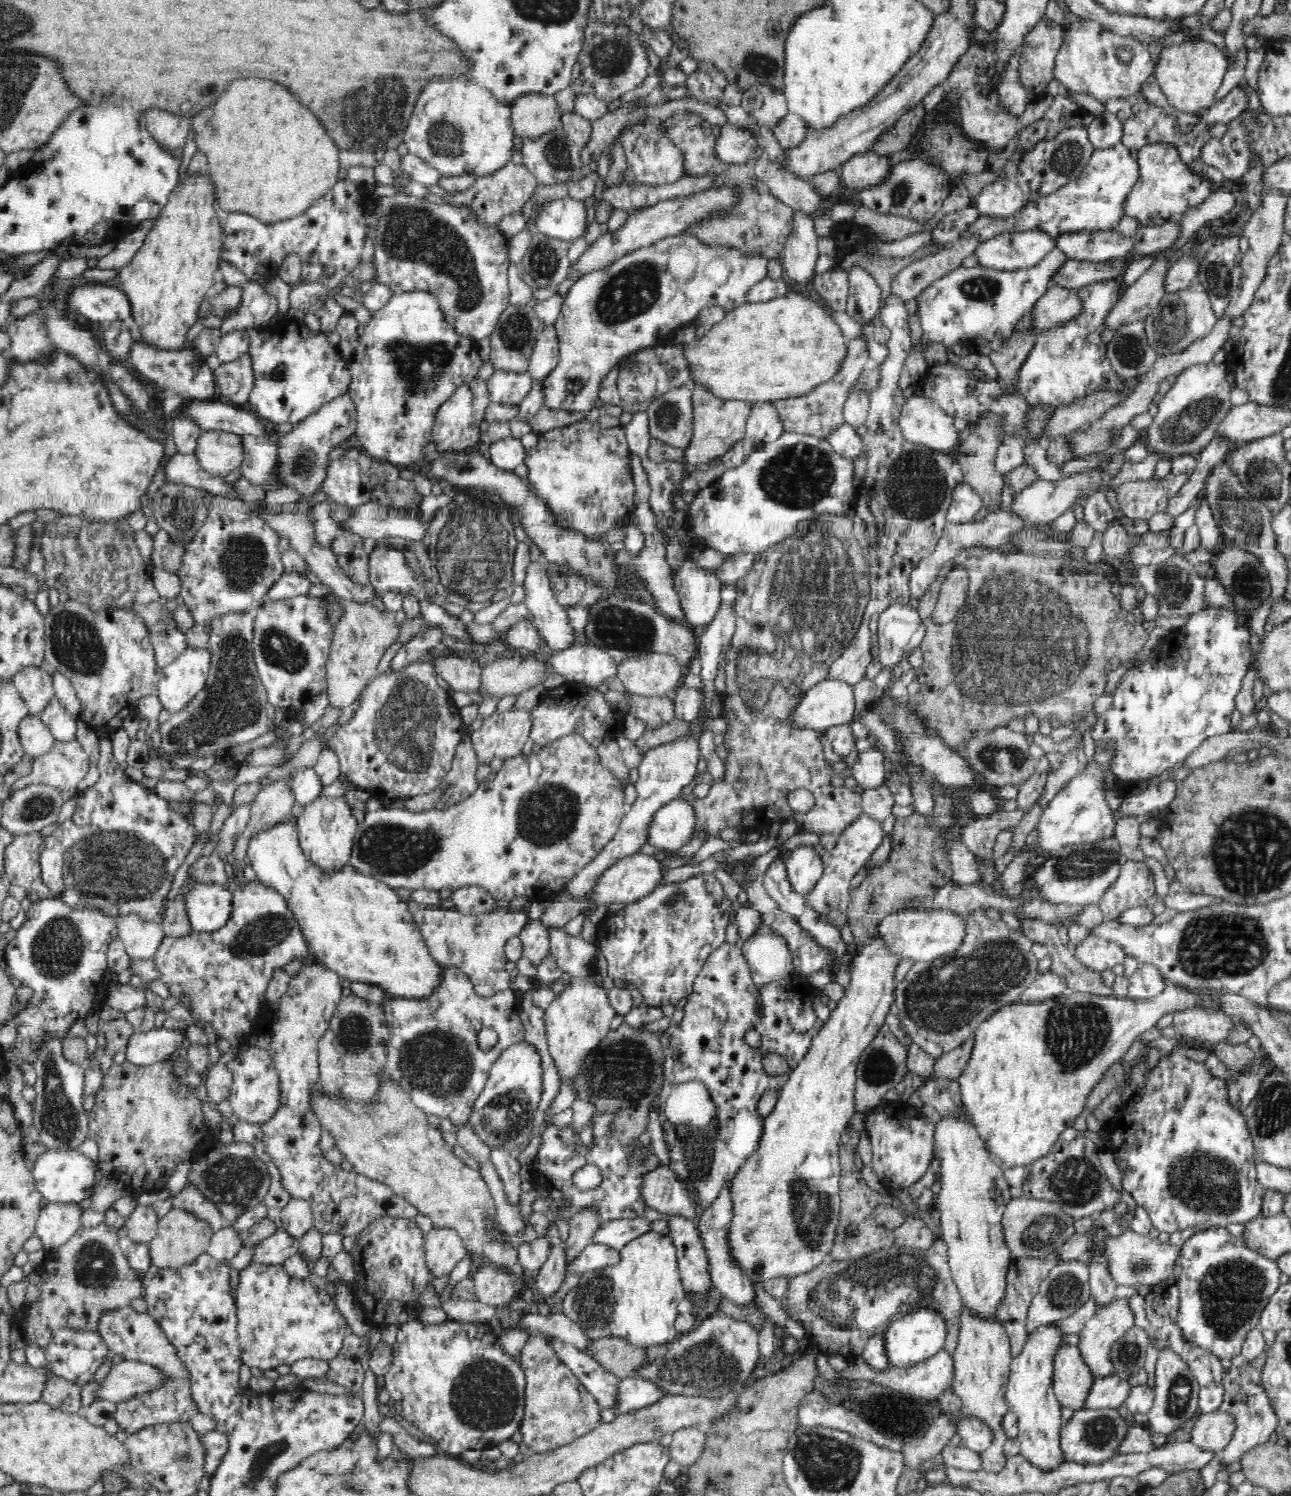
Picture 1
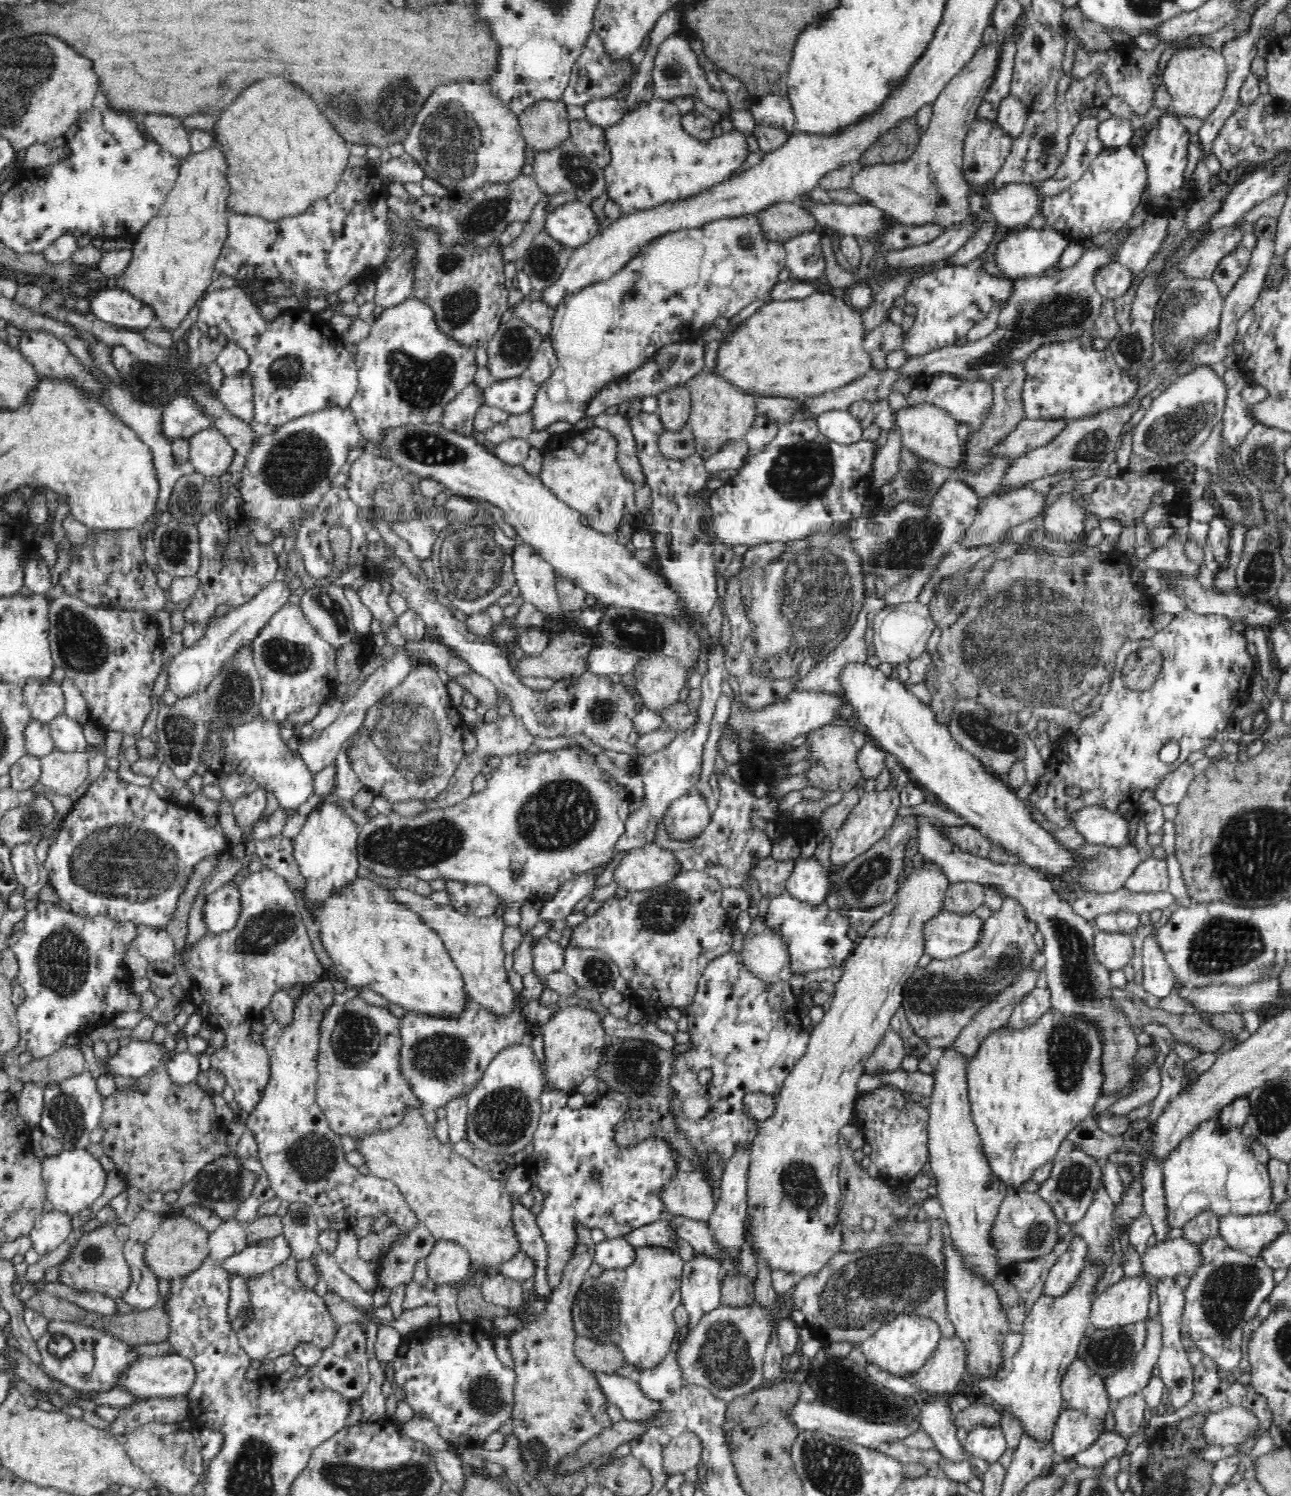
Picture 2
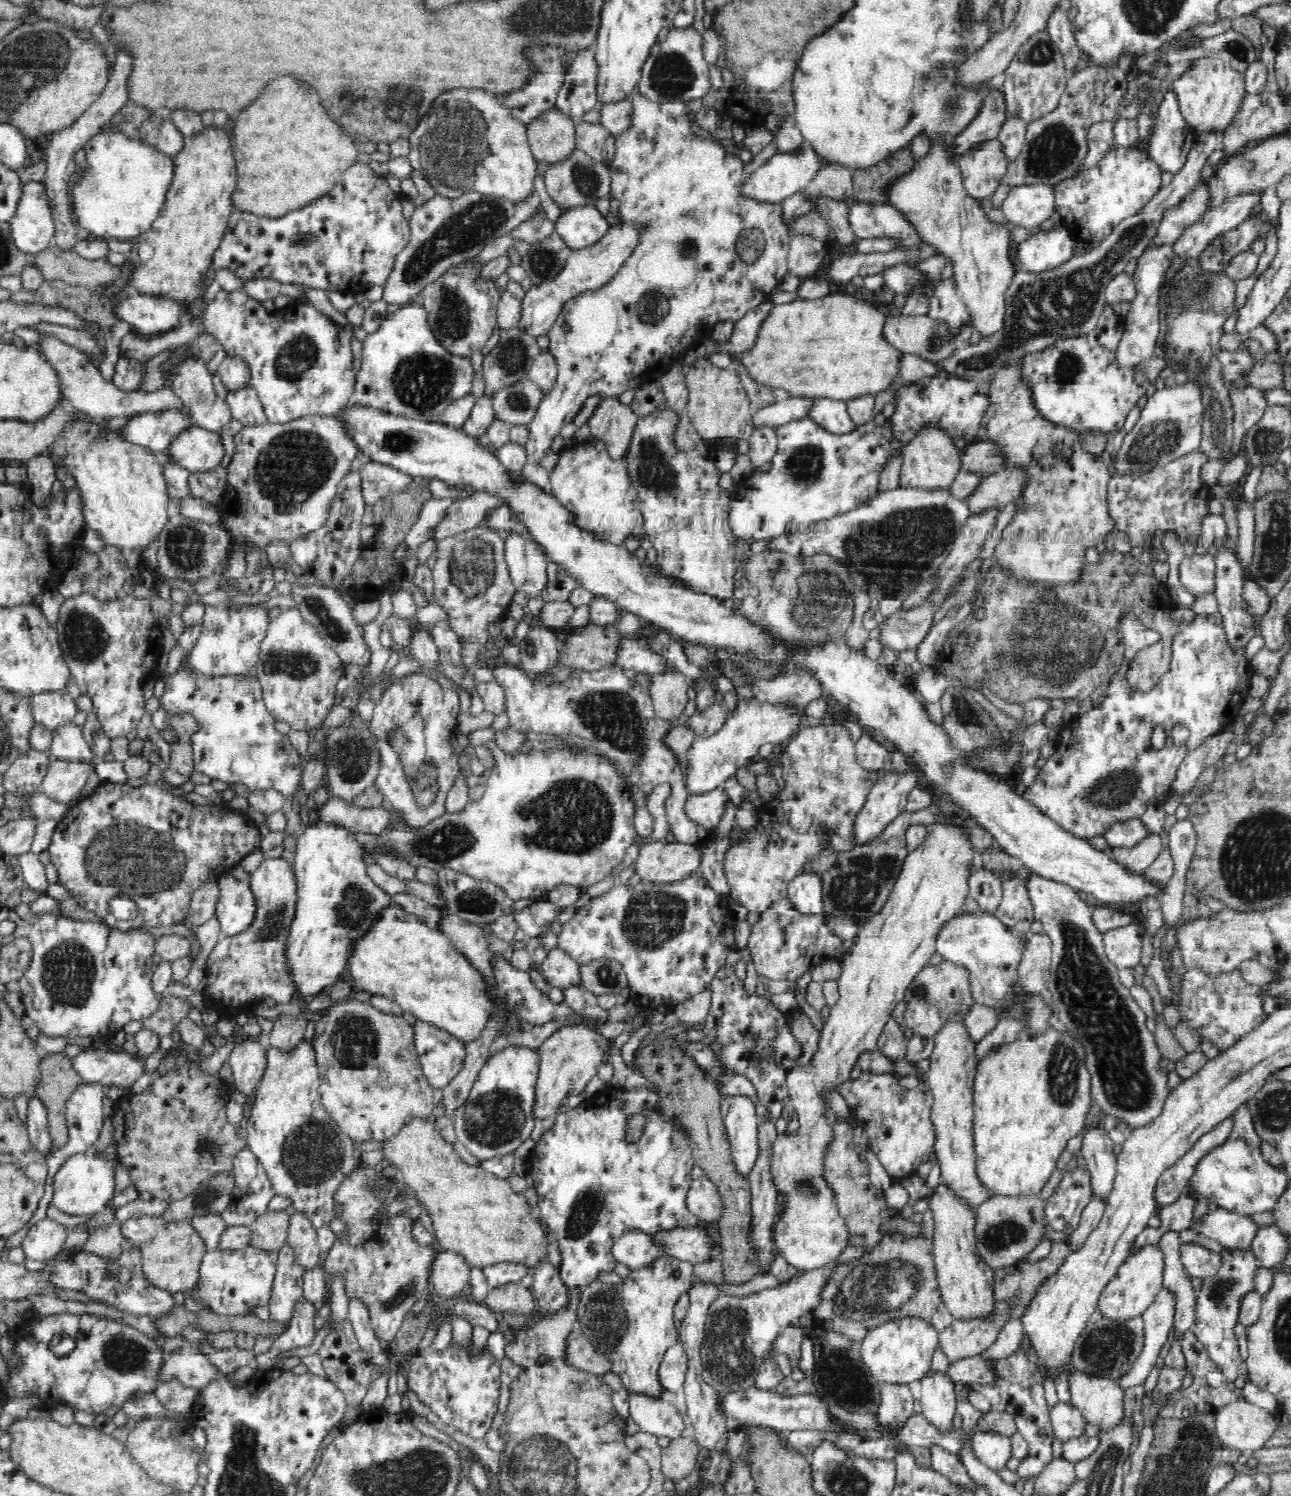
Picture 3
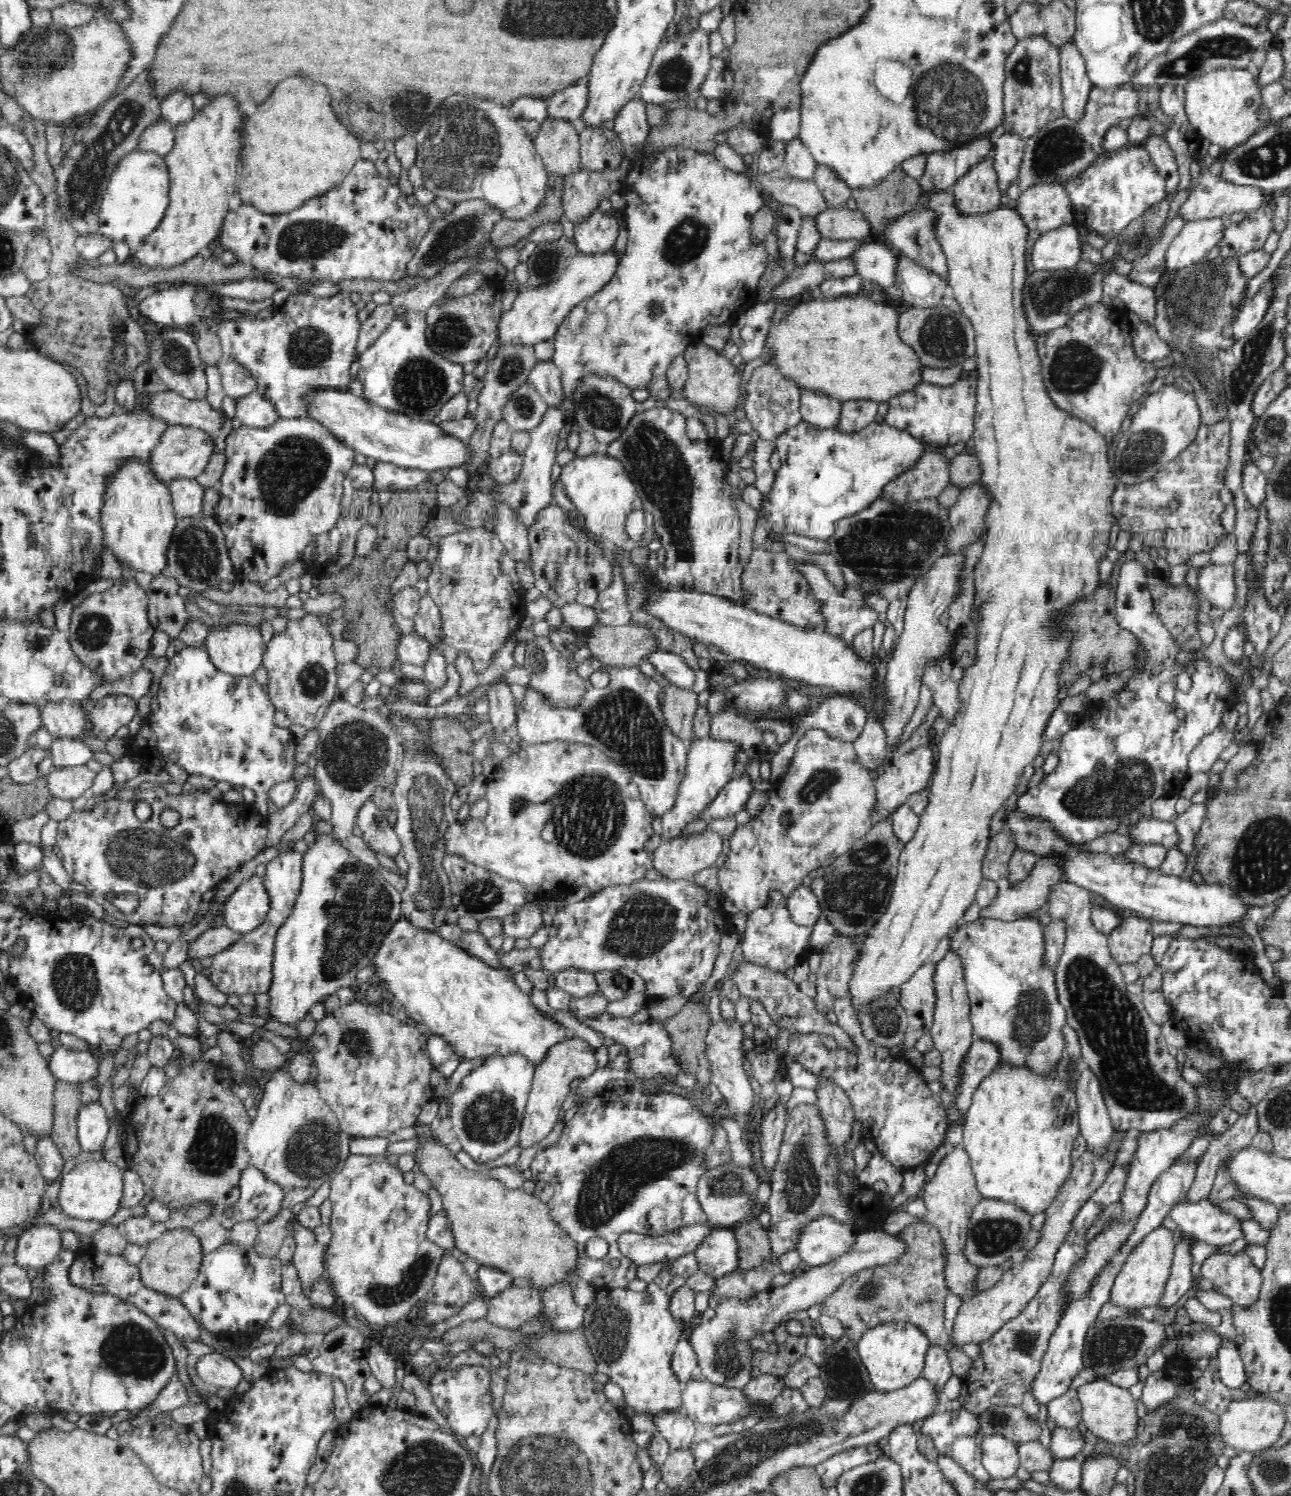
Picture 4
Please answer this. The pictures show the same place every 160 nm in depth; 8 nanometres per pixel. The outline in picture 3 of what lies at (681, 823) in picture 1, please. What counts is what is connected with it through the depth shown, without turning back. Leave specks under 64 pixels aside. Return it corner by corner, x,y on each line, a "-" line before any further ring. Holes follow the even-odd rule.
718,787
708,794
689,796
684,804
686,815
709,830
714,830
726,812
730,796
726,788

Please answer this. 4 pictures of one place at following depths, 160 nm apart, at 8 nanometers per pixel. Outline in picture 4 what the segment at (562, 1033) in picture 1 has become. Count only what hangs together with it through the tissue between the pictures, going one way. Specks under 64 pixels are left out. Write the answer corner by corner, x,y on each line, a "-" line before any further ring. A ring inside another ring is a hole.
572,1036
562,1044
556,1044
554,1048
550,1048
546,1060
540,1064
540,1067
535,1068
531,1091
523,1112
522,1126
517,1136
517,1144
522,1148
521,1150
536,1146
550,1134
559,1121
558,1112
570,1092
572,1082
578,1077
584,1079
590,1076
597,1069
596,1064
594,1048
582,1038

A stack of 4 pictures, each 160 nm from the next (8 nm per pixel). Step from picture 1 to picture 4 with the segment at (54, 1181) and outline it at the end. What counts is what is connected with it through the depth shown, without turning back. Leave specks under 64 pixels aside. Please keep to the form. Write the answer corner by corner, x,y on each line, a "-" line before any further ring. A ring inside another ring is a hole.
104,1158
88,1159
84,1163
78,1163
75,1168
62,1177
57,1196
61,1211
72,1218
92,1220
92,1222
100,1222
100,1224
108,1222
120,1210
124,1172
125,1170
120,1165

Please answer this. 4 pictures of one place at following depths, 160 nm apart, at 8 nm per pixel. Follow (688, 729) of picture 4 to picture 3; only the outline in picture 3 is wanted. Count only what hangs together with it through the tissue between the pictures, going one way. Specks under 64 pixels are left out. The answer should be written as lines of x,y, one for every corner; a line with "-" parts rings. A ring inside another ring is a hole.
668,668
664,674
654,674
648,689
656,715
666,720
680,718
690,700
689,686
688,678
675,669

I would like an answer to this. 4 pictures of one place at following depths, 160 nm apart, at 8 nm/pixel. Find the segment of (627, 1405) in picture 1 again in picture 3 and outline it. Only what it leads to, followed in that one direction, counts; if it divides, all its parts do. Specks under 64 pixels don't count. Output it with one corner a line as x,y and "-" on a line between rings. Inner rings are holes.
678,1342
666,1353
658,1374
666,1392
676,1392
686,1380
689,1359
683,1345

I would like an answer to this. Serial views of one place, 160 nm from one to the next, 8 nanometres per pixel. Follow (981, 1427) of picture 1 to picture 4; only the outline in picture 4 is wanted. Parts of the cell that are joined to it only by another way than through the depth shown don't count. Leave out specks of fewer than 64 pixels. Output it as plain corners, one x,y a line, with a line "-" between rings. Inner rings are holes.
1002,1435
983,1437
981,1462
990,1479
1008,1480
1016,1474
1021,1465
1017,1448
1015,1442

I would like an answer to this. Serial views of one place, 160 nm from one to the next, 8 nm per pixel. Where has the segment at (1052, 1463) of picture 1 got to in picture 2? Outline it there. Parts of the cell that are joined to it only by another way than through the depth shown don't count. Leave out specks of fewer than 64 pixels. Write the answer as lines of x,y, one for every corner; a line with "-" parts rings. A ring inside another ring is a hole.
1085,1257
1077,1277
1061,1295
1048,1295
1042,1293
1040,1298
1032,1305
1023,1324
1023,1344
1019,1354
1015,1358
1003,1361
996,1372
990,1373
988,1378
974,1380
974,1389
980,1394
991,1397
1001,1406
1006,1406
1016,1415
1021,1427
1028,1431
1028,1435
1034,1435
1047,1441
1051,1438
1053,1424
1061,1411
1063,1395
1061,1385
1068,1368
1077,1360
1077,1353
1084,1333
1091,1322
1092,1304
1097,1297
1096,1286
1104,1276
1105,1268
1094,1265
1092,1259

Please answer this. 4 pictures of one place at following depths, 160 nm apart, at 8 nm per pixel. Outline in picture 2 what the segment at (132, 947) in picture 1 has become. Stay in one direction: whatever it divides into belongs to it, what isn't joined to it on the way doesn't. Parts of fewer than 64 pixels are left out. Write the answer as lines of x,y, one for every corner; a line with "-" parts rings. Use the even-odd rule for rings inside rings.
138,925
137,928
140,936
136,938
134,947
138,949
140,955
152,962
166,962
166,960
173,959
178,950
166,928
143,925

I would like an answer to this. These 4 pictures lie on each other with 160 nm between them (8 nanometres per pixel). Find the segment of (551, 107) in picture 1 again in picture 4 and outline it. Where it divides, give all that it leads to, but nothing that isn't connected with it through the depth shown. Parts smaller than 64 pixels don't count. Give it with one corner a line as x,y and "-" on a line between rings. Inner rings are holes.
544,120
533,141
548,172
564,177
582,169
579,136
566,120

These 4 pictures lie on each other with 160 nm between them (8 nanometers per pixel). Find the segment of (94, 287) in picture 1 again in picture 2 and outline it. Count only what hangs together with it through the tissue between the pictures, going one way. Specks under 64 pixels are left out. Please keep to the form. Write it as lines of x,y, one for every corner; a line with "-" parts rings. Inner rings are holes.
106,289
91,294
92,314
124,330
139,332
151,326
156,318
154,307
136,298
126,289

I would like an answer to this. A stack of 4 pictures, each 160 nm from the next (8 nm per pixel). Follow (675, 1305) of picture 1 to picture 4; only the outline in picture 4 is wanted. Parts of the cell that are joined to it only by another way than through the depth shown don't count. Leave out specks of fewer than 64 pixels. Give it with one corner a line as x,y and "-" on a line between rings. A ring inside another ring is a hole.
694,1253
680,1256
663,1268
656,1278
647,1284
642,1308
632,1310
632,1300
622,1300
622,1310
628,1316
628,1337
622,1356
611,1364
596,1364
596,1371
603,1372
610,1382
624,1391
624,1402
635,1412
646,1412
650,1416
660,1412
681,1410
680,1381
672,1367
672,1360
680,1338
685,1335
686,1325
676,1321
669,1309
669,1298
676,1287
684,1285
686,1279
699,1269

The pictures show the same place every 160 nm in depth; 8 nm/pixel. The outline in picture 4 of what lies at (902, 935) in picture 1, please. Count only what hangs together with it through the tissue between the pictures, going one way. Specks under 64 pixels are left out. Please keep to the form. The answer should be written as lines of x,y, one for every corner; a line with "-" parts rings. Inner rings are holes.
1029,916
1012,923
980,919
950,935
950,949
962,955
973,1038
997,1046
998,1065
1025,1068
1038,1076
1050,1076
1066,1057
1066,1008
1058,1000
1055,966
1046,961
1044,930
1040,920

